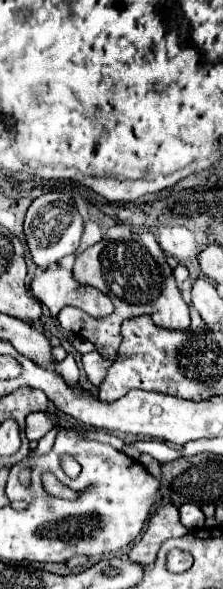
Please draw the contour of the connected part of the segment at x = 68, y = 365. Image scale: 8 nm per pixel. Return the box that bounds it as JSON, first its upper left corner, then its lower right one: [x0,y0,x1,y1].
[55,353,79,383]

